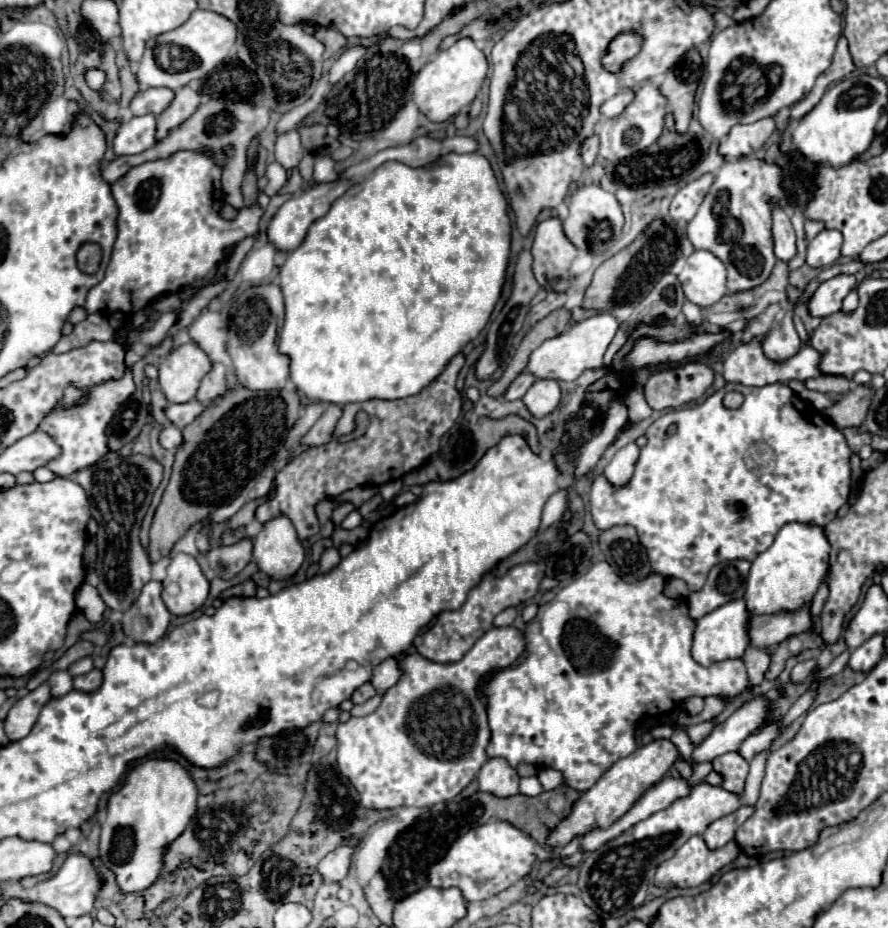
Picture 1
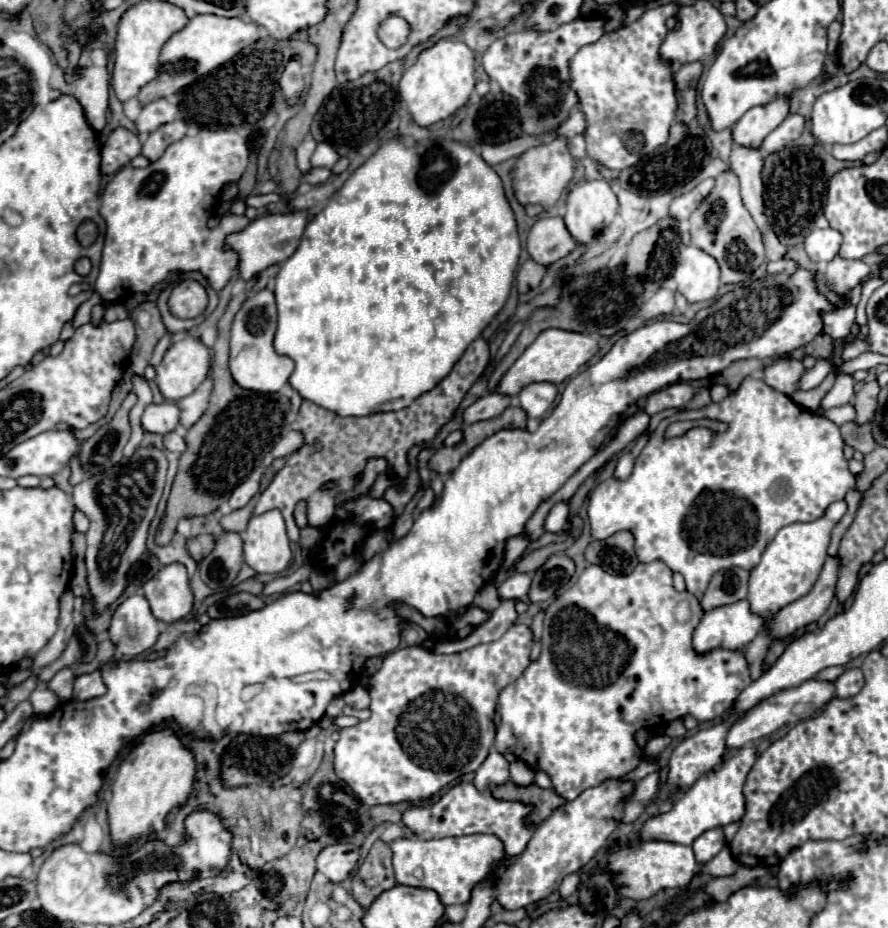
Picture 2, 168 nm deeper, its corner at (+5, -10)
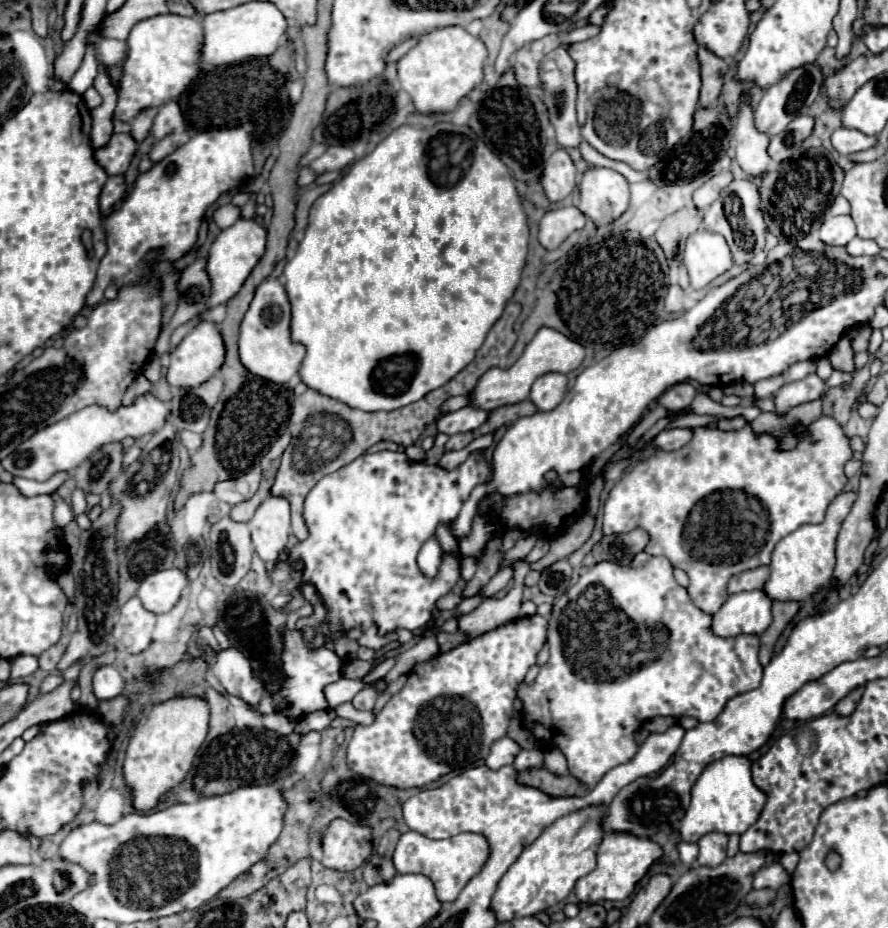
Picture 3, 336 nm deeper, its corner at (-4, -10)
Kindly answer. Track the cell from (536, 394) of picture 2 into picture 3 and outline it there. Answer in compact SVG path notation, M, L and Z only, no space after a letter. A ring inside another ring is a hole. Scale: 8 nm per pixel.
M559 372L543 374L531 388L531 400L539 410L553 410L567 392L567 376Z

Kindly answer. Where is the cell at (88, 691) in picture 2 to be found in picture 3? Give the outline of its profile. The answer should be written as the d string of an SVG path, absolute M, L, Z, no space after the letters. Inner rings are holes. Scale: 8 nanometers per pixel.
M103 666L93 676L93 692L95 692L99 702L113 700L113 698L121 696L123 688L125 688L125 682L113 666Z

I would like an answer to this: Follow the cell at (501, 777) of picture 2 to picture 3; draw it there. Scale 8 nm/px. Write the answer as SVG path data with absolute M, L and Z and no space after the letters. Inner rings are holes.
M503 736L501 740L491 744L491 752L485 758L485 764L489 768L493 768L493 770L497 770L497 768L501 768L505 764L513 764L513 760L519 754L519 750L521 748L519 748L519 744L515 740L511 740L509 736Z

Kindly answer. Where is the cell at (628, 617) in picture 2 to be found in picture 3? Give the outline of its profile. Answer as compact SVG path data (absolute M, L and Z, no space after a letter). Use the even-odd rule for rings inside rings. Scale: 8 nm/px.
M641 552L637 556L637 562L629 564L629 566L619 566L615 562L599 562L579 576L577 584L571 586L569 592L565 594L565 600L567 602L557 600L553 604L553 614L549 618L549 640L547 642L549 642L551 662L541 666L537 678L531 686L521 684L517 690L517 696L523 700L523 720L525 720L527 728L547 748L549 746L561 748L569 760L569 772L573 772L573 776L577 776L579 780L585 780L585 784L589 784L589 788L595 788L597 782L601 780L601 776L605 776L605 772L609 772L609 768L615 768L617 764L625 764L625 760L629 760L629 756L633 756L633 752L637 752L635 730L645 720L655 718L655 716L673 716L673 718L693 716L699 722L709 722L709 720L713 720L713 716L717 716L717 712L721 712L721 708L725 708L725 700L729 700L729 696L737 696L737 692L749 692L749 690L757 688L757 684L761 682L763 666L759 664L759 636L753 636L753 634L741 634L741 636L731 636L731 638L715 636L711 632L711 616L701 612L689 600L687 590L675 582L673 566L665 556L647 556L645 552ZM587 588L595 588L595 592L599 592L599 594L593 594L593 590L591 590L591 594L587 594ZM605 590L613 592L613 602ZM609 604L611 606L617 604L617 608L621 608L621 612L625 612L635 624L665 624L665 628L663 626L641 626L641 628L653 628L653 636L625 636L625 642L609 642ZM541 726L545 726L549 732L541 732Z

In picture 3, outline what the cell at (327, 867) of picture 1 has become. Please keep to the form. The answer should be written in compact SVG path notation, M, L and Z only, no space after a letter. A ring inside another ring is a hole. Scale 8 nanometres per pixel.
M343 818L333 820L323 836L323 866L351 872L359 868L373 852L373 830Z

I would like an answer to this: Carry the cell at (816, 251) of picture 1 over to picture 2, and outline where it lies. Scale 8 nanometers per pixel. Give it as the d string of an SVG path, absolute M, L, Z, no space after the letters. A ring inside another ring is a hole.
M826 228L826 230L812 230L804 242L804 250L810 256L812 262L816 264L826 264L830 262L842 244L840 232Z

